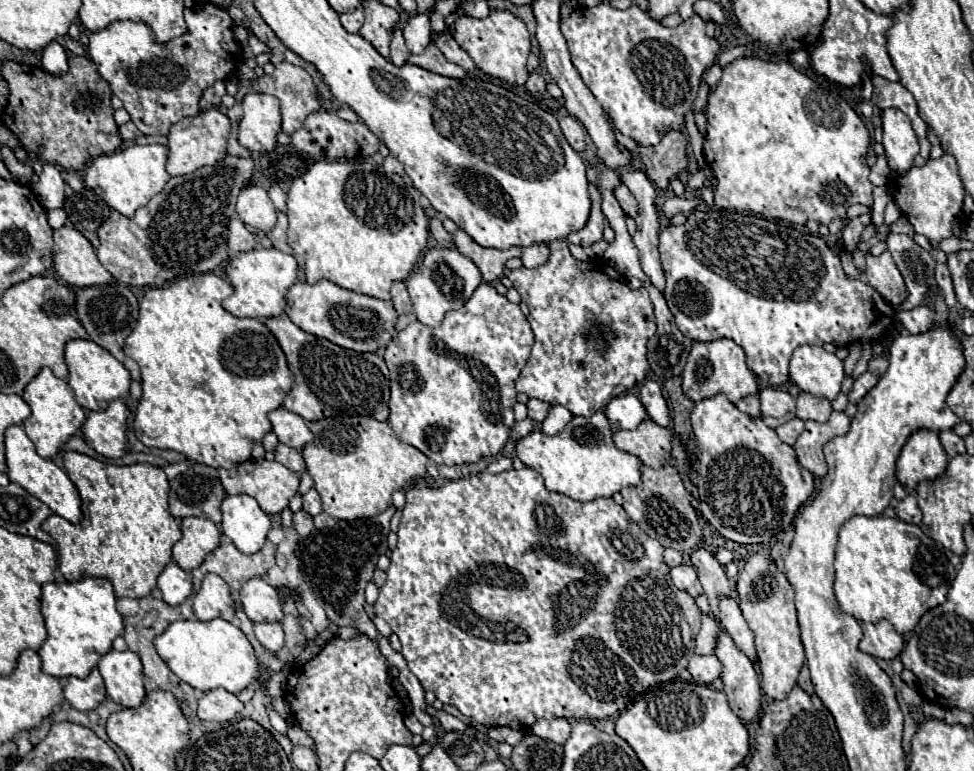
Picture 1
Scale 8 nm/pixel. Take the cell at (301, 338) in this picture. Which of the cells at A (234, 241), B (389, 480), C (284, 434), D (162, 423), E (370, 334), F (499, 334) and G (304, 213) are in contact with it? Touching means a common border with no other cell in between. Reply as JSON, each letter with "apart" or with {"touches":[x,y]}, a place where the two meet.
{"A":"apart","B":{"touches":[349,416]},"C":{"touches":[295,412]},"D":{"touches":[285,356]},"E":{"touches":[326,338]},"F":{"touches":[389,397]},"G":"apart"}

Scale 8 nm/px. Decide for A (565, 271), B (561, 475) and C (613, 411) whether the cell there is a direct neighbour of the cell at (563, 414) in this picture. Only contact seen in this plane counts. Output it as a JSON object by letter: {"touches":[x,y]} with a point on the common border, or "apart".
{"A":{"touches":[564,407]},"B":{"touches":[558,432]},"C":"apart"}

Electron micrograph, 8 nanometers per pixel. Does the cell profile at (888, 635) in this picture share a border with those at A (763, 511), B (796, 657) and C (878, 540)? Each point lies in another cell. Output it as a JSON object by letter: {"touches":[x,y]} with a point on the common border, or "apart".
{"A":"apart","B":"apart","C":{"touches":[889,622]}}

